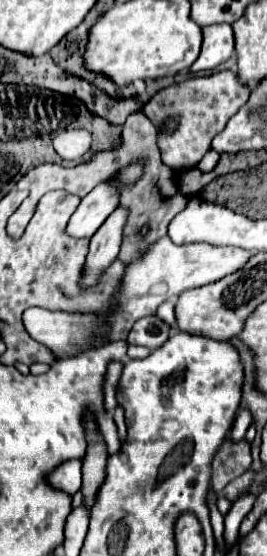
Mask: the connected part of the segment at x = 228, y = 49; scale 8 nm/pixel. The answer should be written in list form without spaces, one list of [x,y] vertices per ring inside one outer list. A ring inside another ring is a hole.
[[[212,24],[202,28],[204,42],[198,60],[188,68],[188,72],[198,74],[216,68],[226,62],[234,52],[234,32],[230,24]]]

